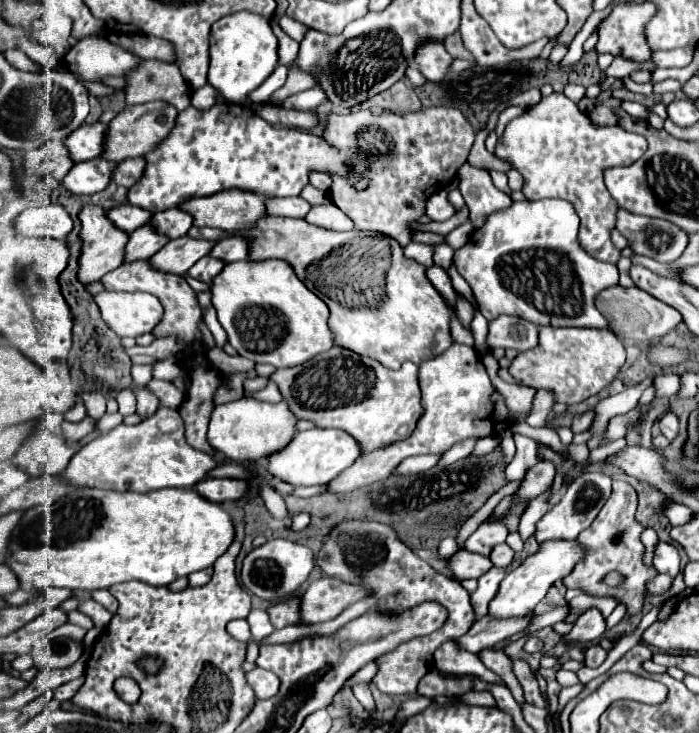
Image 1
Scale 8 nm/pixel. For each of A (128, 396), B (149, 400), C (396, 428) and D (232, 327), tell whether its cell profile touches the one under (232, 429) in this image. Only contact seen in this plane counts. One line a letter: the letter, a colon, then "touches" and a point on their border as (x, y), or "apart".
A: apart
B: apart
C: touches (290, 409)
D: apart

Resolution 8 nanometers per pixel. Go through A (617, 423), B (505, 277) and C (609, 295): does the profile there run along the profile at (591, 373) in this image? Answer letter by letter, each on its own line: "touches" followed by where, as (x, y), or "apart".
A: apart
B: touches (573, 327)
C: touches (614, 332)

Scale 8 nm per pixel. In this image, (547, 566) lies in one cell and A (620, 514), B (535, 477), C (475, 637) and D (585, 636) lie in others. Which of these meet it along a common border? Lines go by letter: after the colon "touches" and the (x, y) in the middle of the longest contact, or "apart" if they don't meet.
A: touches (579, 560)
B: apart
C: touches (509, 618)
D: apart

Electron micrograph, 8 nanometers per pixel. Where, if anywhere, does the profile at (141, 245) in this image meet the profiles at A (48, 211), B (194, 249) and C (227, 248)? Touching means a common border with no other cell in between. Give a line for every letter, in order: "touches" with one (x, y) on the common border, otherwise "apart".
A: apart
B: touches (158, 250)
C: apart

